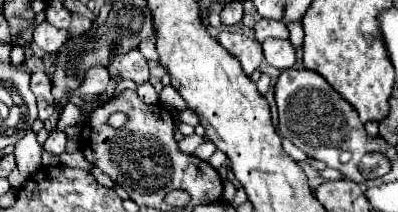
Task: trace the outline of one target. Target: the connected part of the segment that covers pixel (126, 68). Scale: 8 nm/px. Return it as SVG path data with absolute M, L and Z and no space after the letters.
M131 50L127 54L115 54L113 62L109 64L109 74L117 84L123 80L133 80L137 86L149 82L147 60L139 50Z

